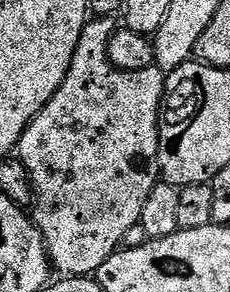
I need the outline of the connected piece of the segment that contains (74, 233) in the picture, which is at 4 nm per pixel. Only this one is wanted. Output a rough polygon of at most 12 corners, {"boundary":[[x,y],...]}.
{"boundary":[[87,21],[16,147],[51,267],[94,276],[160,181],[166,74]]}

